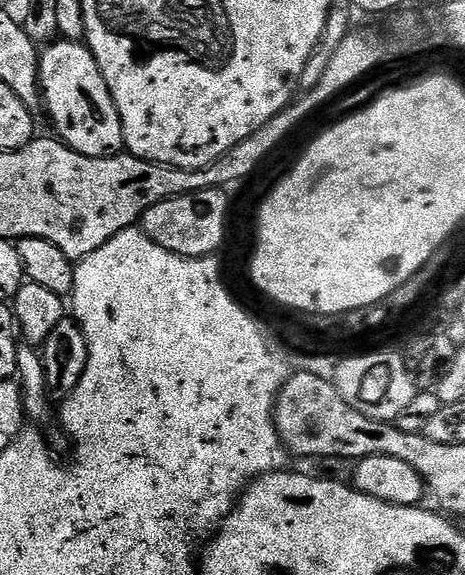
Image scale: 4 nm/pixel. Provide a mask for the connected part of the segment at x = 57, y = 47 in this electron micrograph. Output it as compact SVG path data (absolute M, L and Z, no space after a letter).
M54 40L40 51L43 110L53 121L56 137L75 152L92 158L113 158L125 150L121 117L88 45Z

